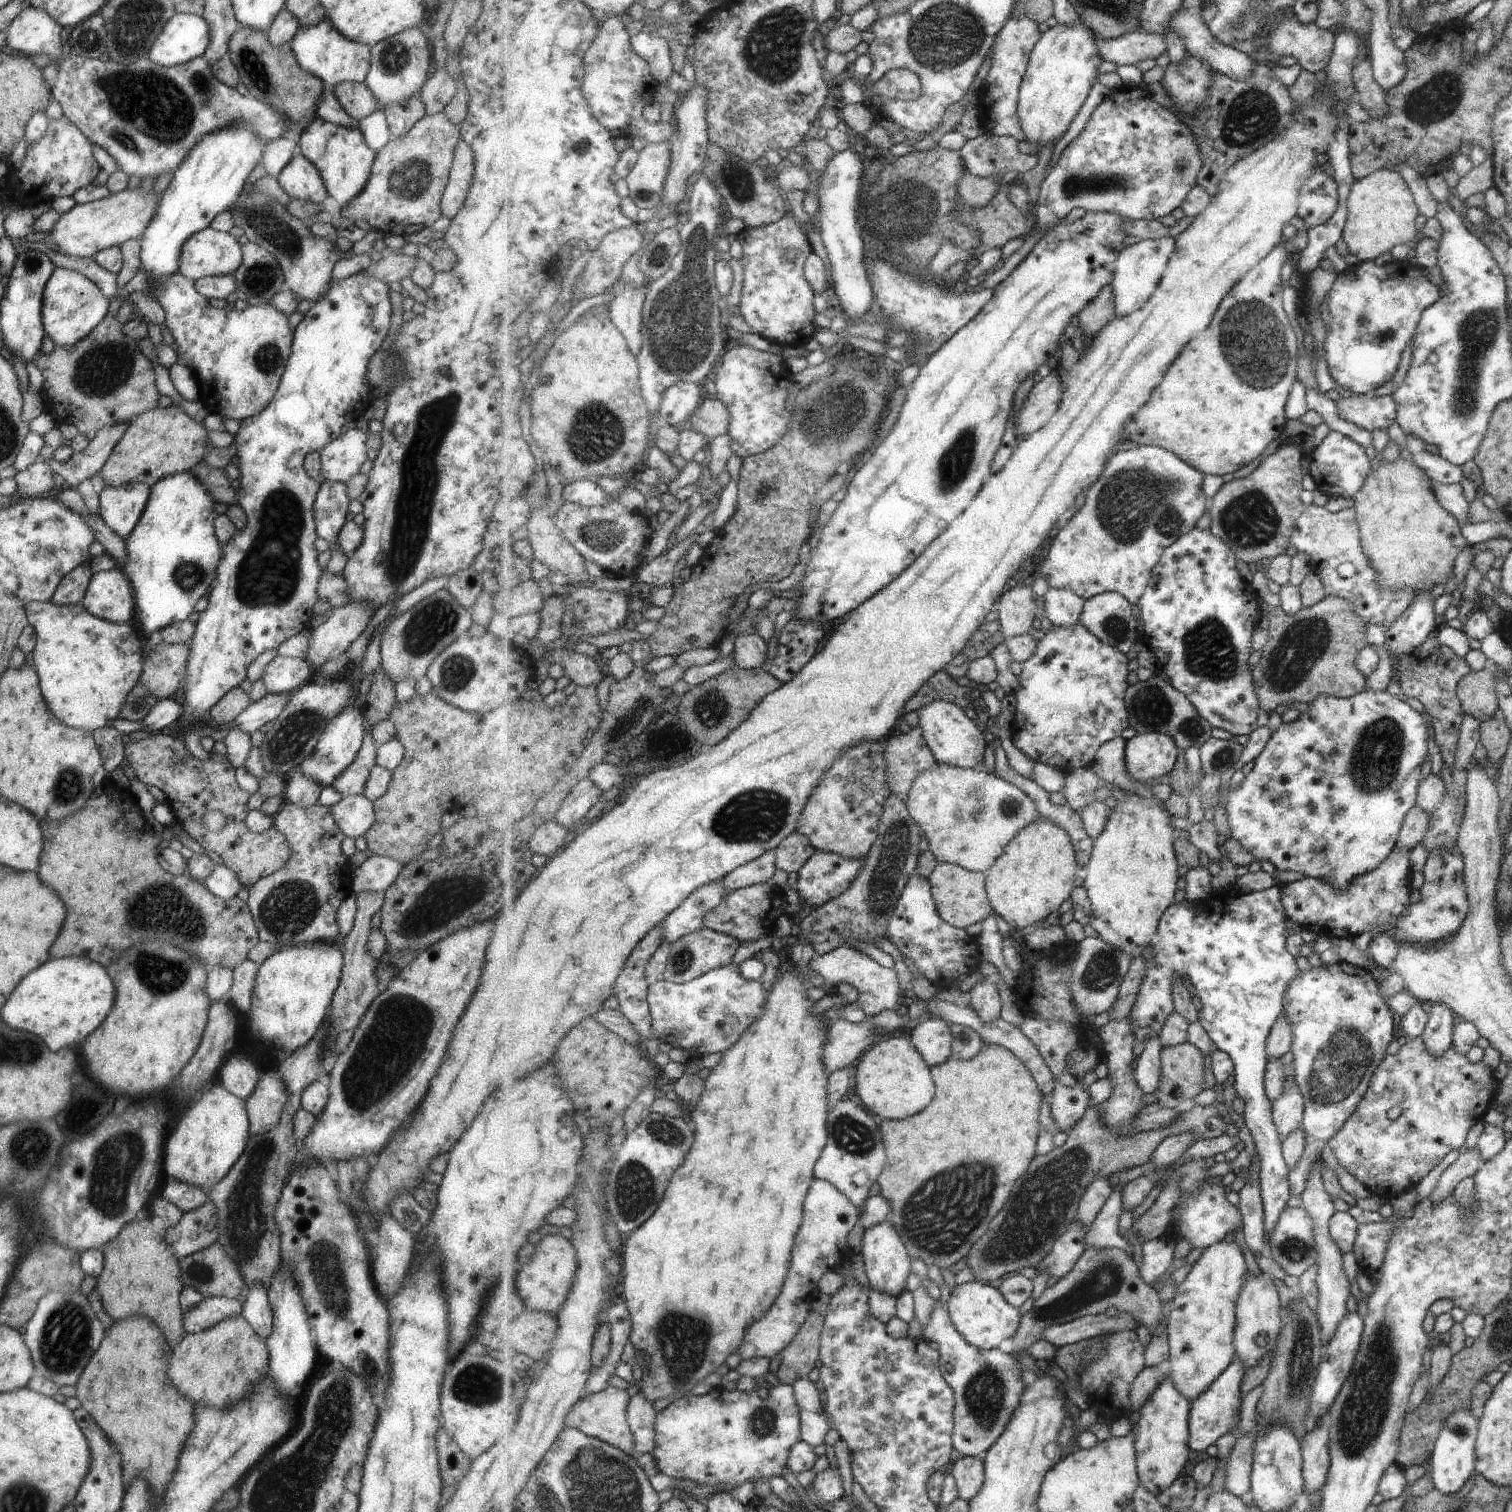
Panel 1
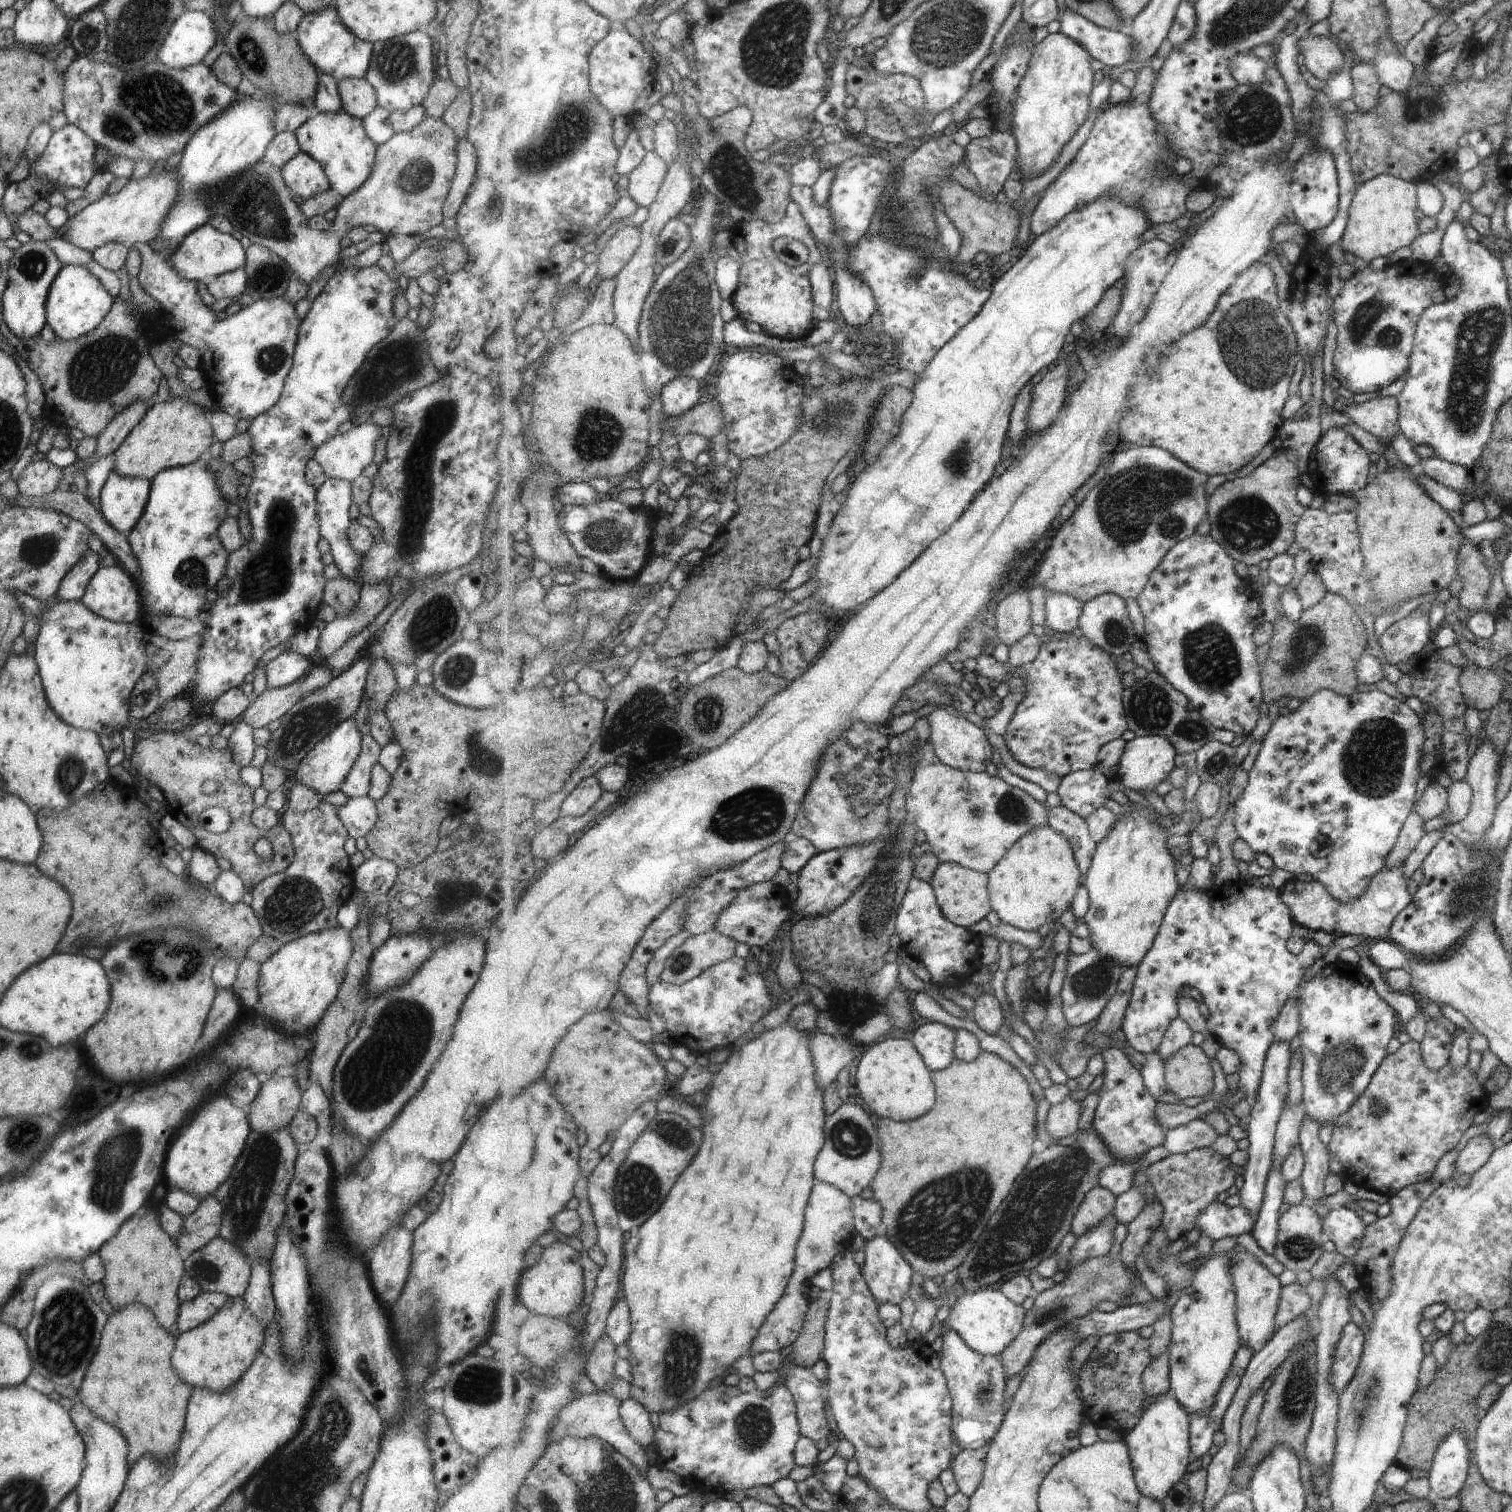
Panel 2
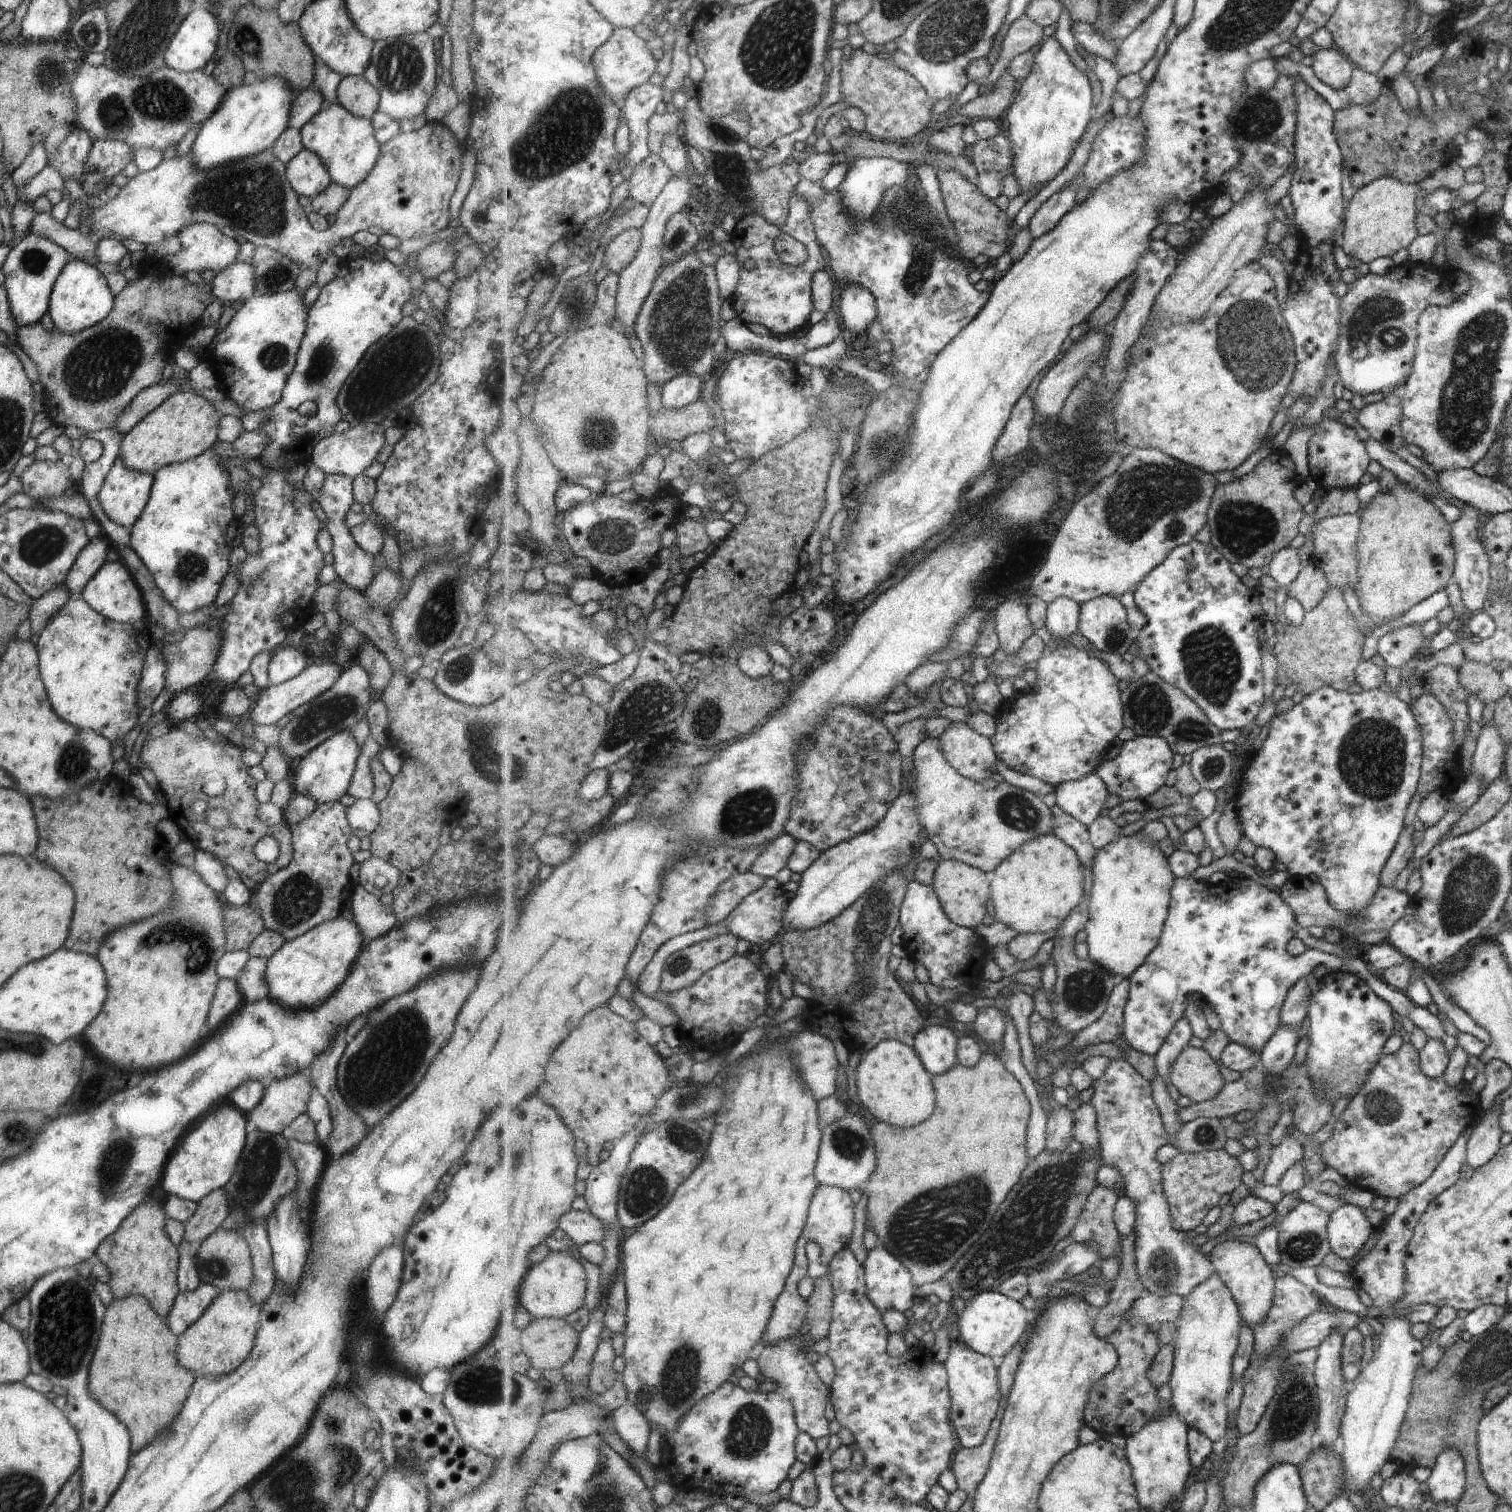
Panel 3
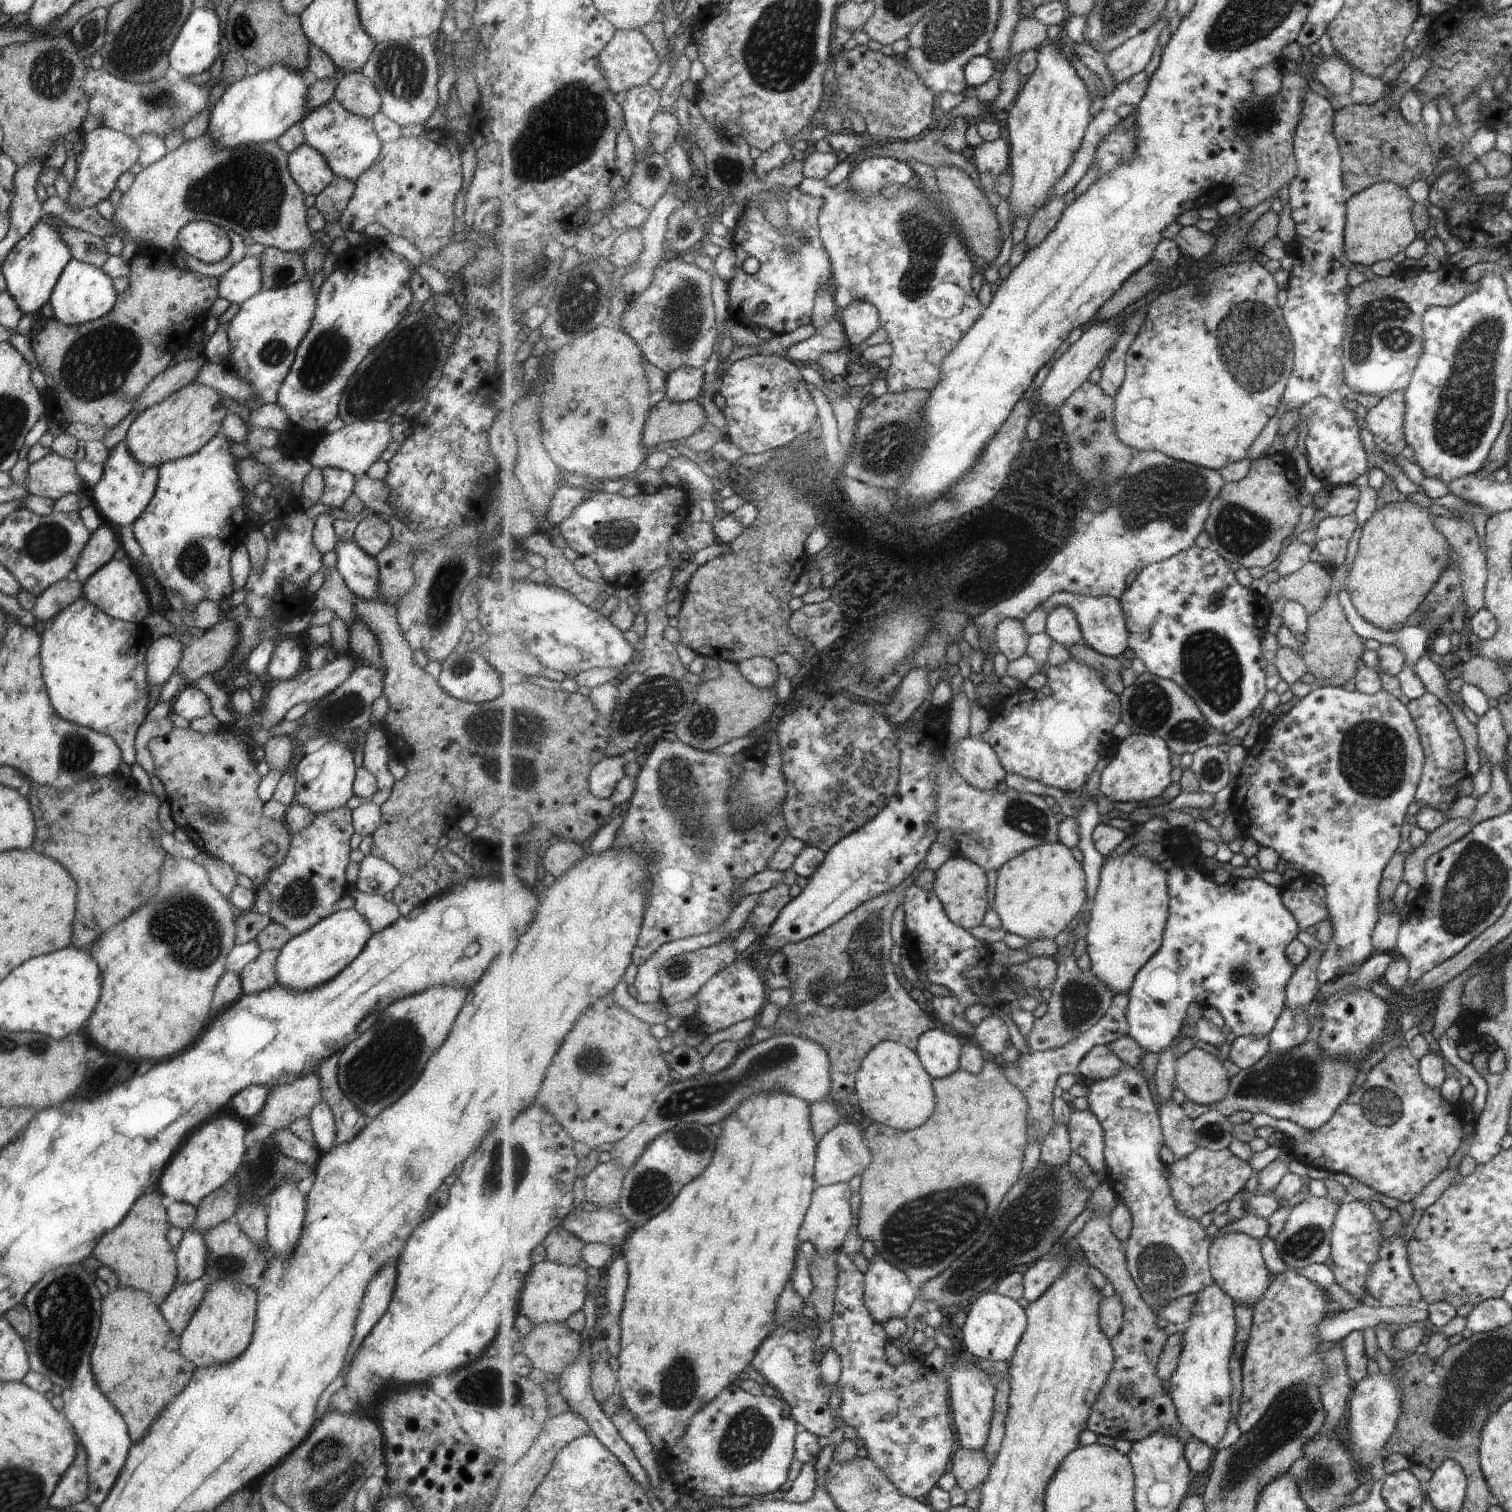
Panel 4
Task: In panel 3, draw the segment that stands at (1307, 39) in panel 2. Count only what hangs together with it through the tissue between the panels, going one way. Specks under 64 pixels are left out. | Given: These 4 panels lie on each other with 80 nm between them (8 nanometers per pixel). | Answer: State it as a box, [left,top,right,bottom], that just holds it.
[1306,45,1353,94]

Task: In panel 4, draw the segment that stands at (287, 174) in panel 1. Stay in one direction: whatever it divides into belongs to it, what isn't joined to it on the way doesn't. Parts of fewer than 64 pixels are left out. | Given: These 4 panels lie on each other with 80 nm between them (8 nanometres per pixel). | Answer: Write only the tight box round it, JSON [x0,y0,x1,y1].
[286,142,334,195]

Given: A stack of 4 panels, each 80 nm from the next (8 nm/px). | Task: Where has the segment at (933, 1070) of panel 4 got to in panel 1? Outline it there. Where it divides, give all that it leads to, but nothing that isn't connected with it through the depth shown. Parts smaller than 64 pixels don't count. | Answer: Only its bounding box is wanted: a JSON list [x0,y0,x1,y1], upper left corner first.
[910,1019,952,1068]

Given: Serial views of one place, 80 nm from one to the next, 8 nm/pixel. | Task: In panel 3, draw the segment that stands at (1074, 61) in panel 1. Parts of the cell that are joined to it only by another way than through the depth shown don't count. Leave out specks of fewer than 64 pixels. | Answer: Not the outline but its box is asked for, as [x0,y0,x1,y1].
[1007,36,1093,192]

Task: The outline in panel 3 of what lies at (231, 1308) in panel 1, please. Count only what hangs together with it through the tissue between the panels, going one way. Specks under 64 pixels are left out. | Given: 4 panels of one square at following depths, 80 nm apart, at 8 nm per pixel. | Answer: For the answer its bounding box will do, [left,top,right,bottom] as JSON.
[167,1283,219,1336]

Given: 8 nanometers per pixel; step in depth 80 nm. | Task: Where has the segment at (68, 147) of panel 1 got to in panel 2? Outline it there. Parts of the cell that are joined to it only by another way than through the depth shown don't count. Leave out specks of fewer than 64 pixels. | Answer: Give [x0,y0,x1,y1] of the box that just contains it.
[28,123,97,190]

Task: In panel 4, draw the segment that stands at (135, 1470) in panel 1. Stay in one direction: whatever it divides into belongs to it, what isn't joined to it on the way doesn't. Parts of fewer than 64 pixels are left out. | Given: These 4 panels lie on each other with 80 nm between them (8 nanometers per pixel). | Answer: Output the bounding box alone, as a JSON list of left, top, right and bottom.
[91,1287,195,1442]

